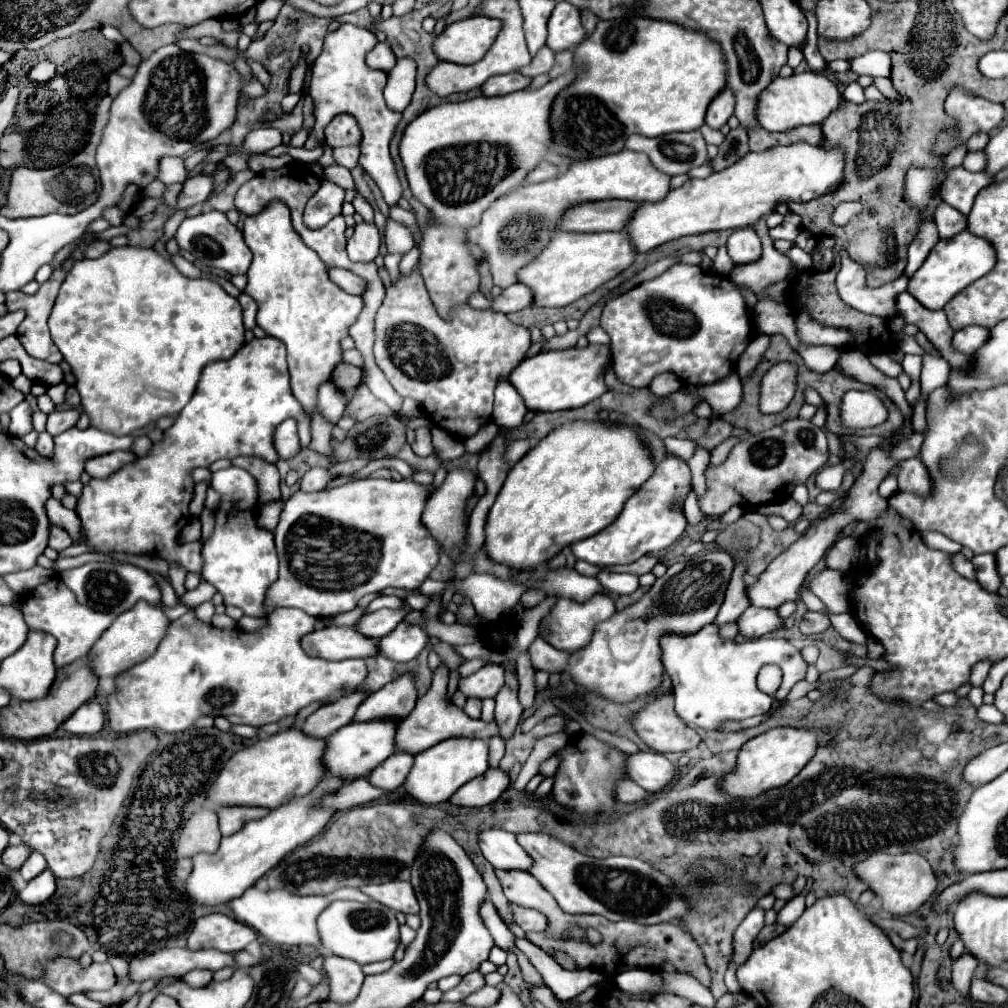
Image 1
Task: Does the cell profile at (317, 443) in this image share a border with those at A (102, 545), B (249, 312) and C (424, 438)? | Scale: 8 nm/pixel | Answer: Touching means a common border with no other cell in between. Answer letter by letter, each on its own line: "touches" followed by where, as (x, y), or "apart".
A: touches (310, 432)
B: apart
C: apart

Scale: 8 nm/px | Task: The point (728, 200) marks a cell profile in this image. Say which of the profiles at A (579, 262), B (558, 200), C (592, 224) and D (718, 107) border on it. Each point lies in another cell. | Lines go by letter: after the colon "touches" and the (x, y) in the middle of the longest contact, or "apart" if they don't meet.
A: touches (632, 241)
B: touches (656, 201)
C: touches (632, 217)
D: apart

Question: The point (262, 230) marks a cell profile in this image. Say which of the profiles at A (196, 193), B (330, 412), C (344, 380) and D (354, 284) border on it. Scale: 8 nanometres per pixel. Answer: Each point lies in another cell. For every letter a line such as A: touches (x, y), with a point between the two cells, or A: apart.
A: apart
B: touches (317, 392)
C: touches (334, 370)
D: touches (340, 286)

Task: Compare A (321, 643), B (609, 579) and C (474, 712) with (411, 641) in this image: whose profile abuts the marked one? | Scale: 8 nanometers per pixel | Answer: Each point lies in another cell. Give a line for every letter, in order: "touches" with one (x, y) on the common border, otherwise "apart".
A: touches (378, 646)
B: apart
C: apart

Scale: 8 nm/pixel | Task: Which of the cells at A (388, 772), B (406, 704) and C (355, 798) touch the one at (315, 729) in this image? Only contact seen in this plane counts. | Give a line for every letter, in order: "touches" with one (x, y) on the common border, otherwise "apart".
A: apart
B: touches (360, 704)
C: apart

